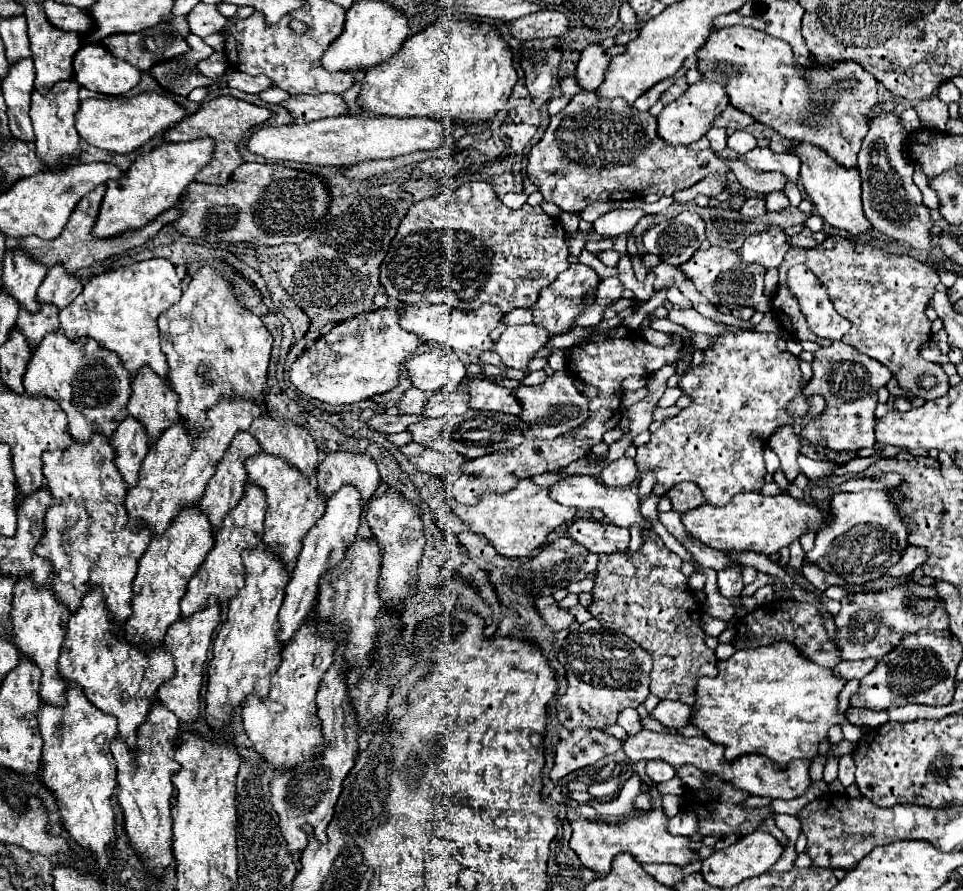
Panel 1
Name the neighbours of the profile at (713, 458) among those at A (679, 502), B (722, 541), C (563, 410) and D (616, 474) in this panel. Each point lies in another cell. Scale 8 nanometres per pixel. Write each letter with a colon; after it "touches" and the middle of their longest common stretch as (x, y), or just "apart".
A: touches (692, 483)
B: touches (732, 497)
C: apart
D: touches (636, 467)

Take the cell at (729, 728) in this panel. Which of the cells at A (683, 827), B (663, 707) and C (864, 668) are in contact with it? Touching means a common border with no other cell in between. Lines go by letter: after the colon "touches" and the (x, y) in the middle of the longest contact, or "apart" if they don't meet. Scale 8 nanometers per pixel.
A: apart
B: touches (691, 713)
C: touches (838, 676)

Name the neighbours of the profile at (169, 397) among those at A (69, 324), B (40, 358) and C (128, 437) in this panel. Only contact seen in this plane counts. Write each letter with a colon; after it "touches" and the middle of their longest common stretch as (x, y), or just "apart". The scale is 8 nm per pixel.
A: touches (152, 371)
B: touches (129, 397)
C: touches (142, 425)

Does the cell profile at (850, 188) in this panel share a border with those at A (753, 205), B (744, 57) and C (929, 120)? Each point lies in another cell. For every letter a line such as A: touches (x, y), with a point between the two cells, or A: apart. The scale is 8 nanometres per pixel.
A: apart
B: touches (828, 155)
C: apart

